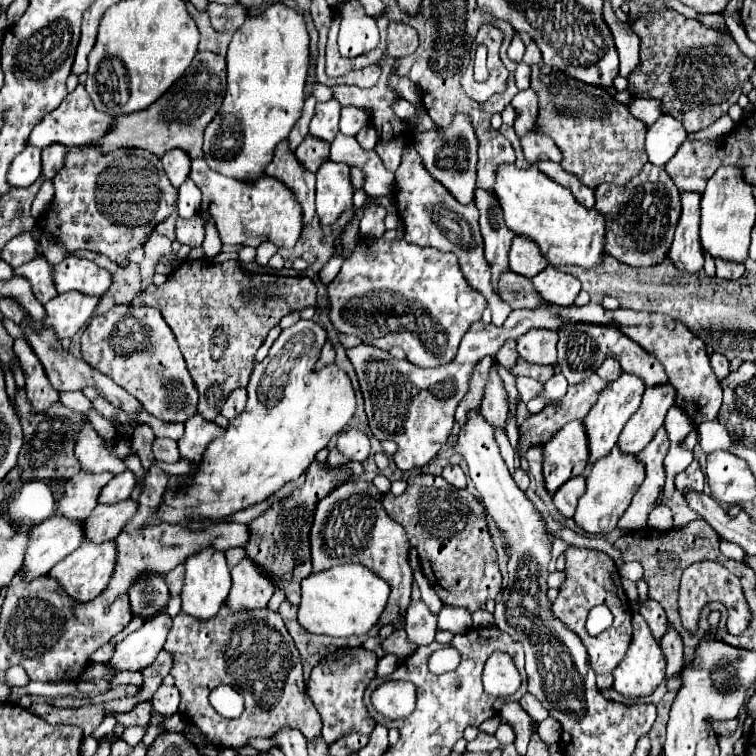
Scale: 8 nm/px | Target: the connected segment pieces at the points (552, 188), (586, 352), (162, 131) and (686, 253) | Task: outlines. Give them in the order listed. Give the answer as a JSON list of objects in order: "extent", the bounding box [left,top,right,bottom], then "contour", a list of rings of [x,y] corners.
[{"extent":[492,164,606,268],"contour":[[[502,164],[502,168],[498,168],[492,192],[500,200],[504,220],[510,230],[538,242],[550,264],[576,264],[582,268],[602,266],[606,246],[606,218],[596,208],[586,208],[580,204],[572,196],[570,188],[550,180],[538,170],[538,166],[520,170],[514,164]]]},{"extent":[558,322,668,386],"contour":[[[572,322],[558,330],[558,366],[570,384],[578,384],[584,378],[588,378],[592,372],[596,372],[596,368],[606,358],[616,358],[624,372],[634,372],[634,374],[642,376],[646,386],[668,380],[662,364],[658,364],[658,360],[654,360],[654,356],[650,356],[642,346],[638,346],[634,340],[630,340],[626,334],[622,334],[614,326]]]},{"extent":[96,52,226,158],"contour":[[[196,52],[190,68],[186,68],[186,76],[182,76],[182,80],[178,80],[178,84],[174,84],[174,88],[170,88],[170,92],[166,92],[162,100],[156,100],[150,108],[142,112],[134,112],[130,116],[118,116],[110,134],[98,140],[96,146],[100,146],[104,152],[110,152],[110,148],[146,148],[156,156],[164,156],[172,148],[182,148],[192,158],[204,158],[204,150],[202,150],[204,130],[218,114],[224,100],[224,92],[226,92],[226,58],[218,52]]]},{"extent":[668,192,704,272],"contour":[[[680,192],[682,216],[676,226],[668,256],[686,272],[698,272],[704,266],[700,242],[700,196],[698,192]]]}]

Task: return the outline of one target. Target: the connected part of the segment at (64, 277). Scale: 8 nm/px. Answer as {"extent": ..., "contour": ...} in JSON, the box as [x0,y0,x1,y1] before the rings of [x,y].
{"extent":[54,258,112,296],"contour":[[[66,258],[54,266],[54,282],[58,292],[78,290],[82,294],[104,296],[112,286],[112,272],[82,258]]]}

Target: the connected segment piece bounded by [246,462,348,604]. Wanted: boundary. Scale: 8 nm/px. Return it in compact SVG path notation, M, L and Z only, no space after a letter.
M314 462L308 468L306 484L298 490L294 490L290 496L286 496L282 502L274 504L268 512L258 516L254 522L250 522L250 542L246 544L246 554L264 568L270 568L274 576L280 576L278 588L286 590L286 598L292 604L300 604L300 582L312 574L310 564L310 520L314 516L314 504L322 500L328 492L332 492L348 474L344 472L326 472L322 464Z

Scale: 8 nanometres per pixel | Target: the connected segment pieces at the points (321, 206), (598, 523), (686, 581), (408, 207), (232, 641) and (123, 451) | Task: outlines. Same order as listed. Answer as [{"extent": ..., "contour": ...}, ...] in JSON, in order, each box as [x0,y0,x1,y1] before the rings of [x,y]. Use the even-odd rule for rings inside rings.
[{"extent":[316,162,354,224],"contour":[[[326,162],[316,172],[316,214],[322,224],[334,224],[340,214],[352,208],[354,186],[350,166],[344,162]]]},{"extent":[574,446,644,532],"contour":[[[614,446],[610,456],[596,460],[590,468],[592,470],[586,478],[586,494],[578,500],[574,520],[584,532],[610,532],[616,528],[622,512],[628,508],[634,492],[644,480],[644,462],[640,462],[636,454],[626,454],[618,446]]]},{"extent":[678,560,752,634],"contour":[[[710,560],[696,562],[682,574],[682,582],[680,582],[678,604],[680,604],[680,616],[682,616],[684,628],[688,628],[690,632],[696,630],[702,606],[712,600],[720,600],[728,606],[728,632],[730,634],[744,632],[748,628],[748,624],[752,622],[752,612],[750,612],[750,606],[744,598],[744,592],[742,592],[738,578],[730,570],[722,568],[722,564],[718,564],[718,562],[710,562]]]},{"extent":[396,146,508,326],"contour":[[[410,146],[406,148],[406,156],[402,156],[402,164],[396,172],[396,208],[404,224],[404,240],[416,246],[432,246],[440,252],[452,252],[458,262],[466,282],[478,290],[486,300],[492,313],[492,323],[502,326],[508,316],[508,304],[500,300],[500,296],[492,290],[490,264],[484,258],[484,240],[478,230],[478,210],[474,202],[458,204],[442,184],[438,184],[422,164],[418,152]]]},{"extent":[166,604,322,748],"contour":[[[226,604],[210,620],[198,620],[190,614],[186,616],[186,612],[180,612],[174,618],[170,636],[166,640],[166,650],[174,656],[170,674],[174,676],[176,688],[180,690],[180,696],[182,696],[180,714],[184,714],[190,722],[194,722],[206,734],[210,744],[224,746],[224,748],[238,748],[238,746],[244,746],[246,740],[252,736],[270,738],[276,732],[276,728],[282,728],[282,726],[300,728],[308,740],[312,740],[320,734],[322,720],[320,720],[312,700],[306,694],[306,686],[304,686],[304,678],[302,678],[302,662],[296,654],[298,650],[296,650],[286,626],[284,626],[284,620],[278,612],[274,612],[270,608],[232,612]],[[220,684],[230,684],[244,696],[246,708],[244,708],[242,716],[224,718],[212,708],[208,696]]]},{"extent":[76,424,132,474],"contour":[[[84,424],[82,432],[78,432],[76,456],[82,464],[82,470],[94,472],[94,474],[98,472],[120,474],[126,470],[126,466],[122,464],[122,458],[128,454],[132,454],[132,450],[130,450],[130,442],[124,438],[118,438],[118,444],[110,450],[104,446],[104,440],[90,424]]]}]

